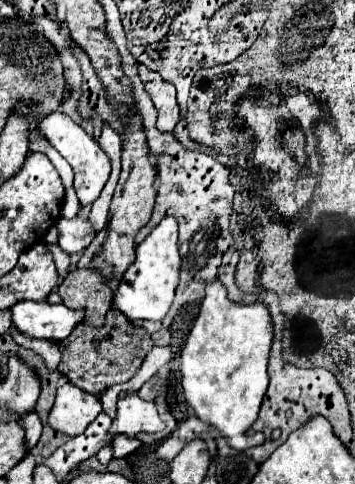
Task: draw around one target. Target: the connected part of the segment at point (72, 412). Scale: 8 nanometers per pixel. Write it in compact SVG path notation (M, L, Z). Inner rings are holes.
M63 384L57 390L55 404L49 412L49 426L69 436L79 436L97 418L101 400L95 394L83 392L73 384Z

